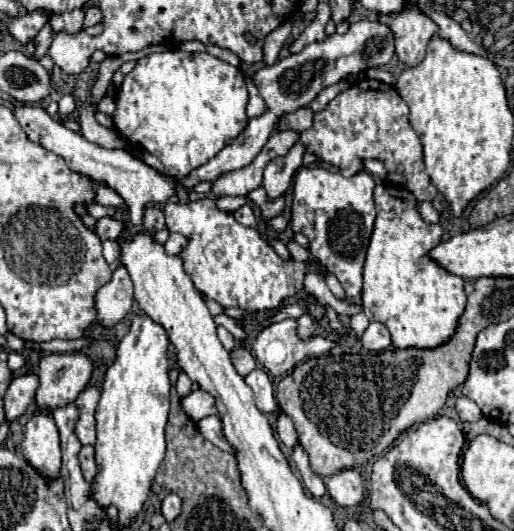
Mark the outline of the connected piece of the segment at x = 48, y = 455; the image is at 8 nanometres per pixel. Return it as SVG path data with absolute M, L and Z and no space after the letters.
M35 411L35 415L29 419L21 441L21 453L27 459L27 463L45 479L59 477L59 431L55 429L55 421L51 421L49 411Z

